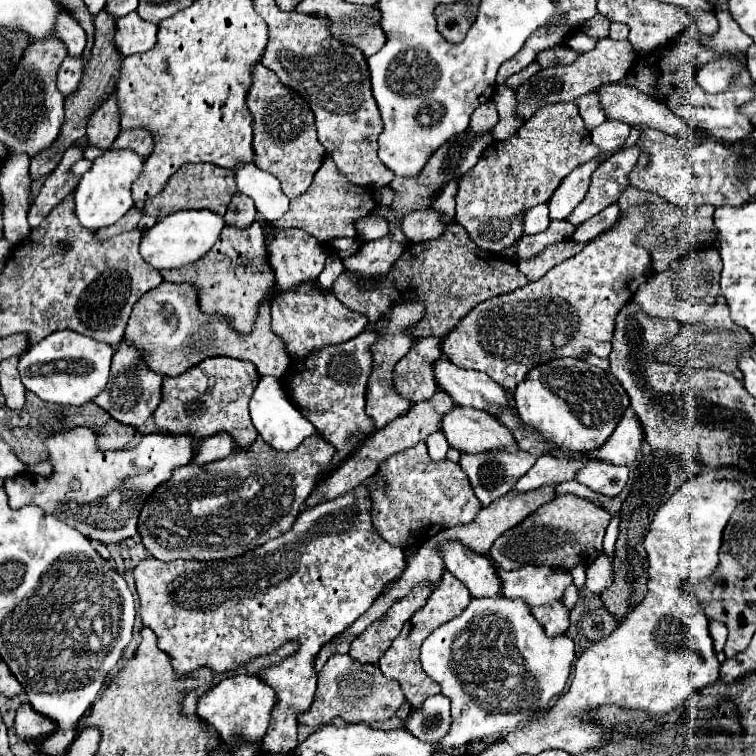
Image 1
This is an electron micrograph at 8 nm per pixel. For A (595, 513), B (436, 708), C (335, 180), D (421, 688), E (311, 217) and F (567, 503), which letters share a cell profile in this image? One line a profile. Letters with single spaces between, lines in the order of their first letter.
A F
B
C E
D

